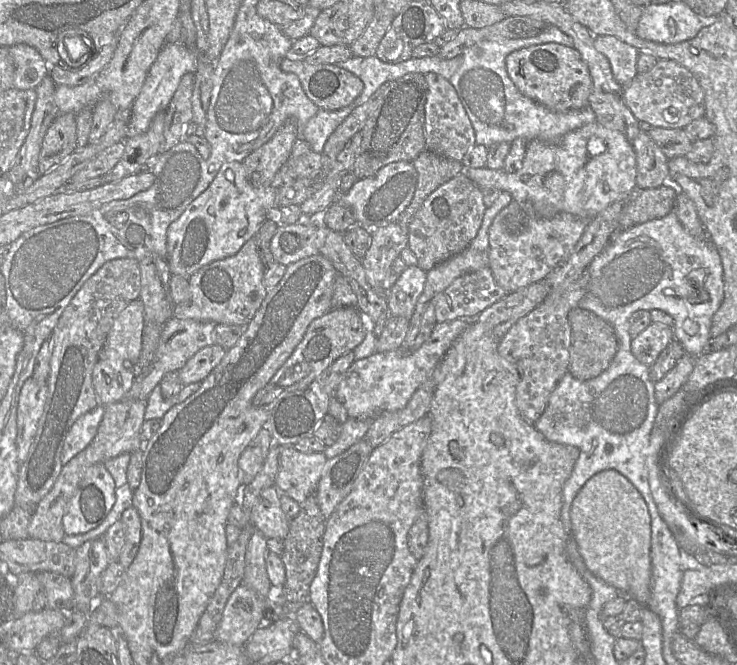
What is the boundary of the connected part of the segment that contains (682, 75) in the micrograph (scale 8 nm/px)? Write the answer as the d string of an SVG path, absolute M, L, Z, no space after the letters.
M659 59L649 72L637 74L624 87L623 97L643 127L684 129L692 121L705 117L702 87L687 68L673 60Z

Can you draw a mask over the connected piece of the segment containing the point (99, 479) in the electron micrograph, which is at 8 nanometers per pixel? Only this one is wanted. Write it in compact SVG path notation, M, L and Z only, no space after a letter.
M105 463L91 466L63 515L65 534L84 534L99 526L115 504L115 491L114 479Z

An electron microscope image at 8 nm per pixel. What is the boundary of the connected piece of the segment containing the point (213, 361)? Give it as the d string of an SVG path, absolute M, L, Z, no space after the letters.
M218 344L204 347L178 371L180 381L184 386L202 382L220 364L226 353L227 350Z

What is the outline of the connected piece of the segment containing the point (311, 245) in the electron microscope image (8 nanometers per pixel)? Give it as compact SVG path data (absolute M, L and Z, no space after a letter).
M301 219L295 224L280 225L271 240L271 252L275 260L289 266L301 259L319 254L316 246L317 226L304 224Z

